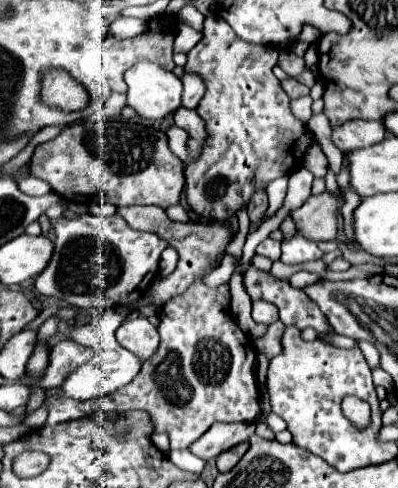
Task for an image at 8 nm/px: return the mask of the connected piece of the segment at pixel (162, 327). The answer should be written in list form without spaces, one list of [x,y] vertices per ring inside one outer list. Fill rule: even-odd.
[[[201,278],[195,280],[185,294],[179,294],[163,304],[161,324],[159,324],[159,348],[145,360],[141,372],[127,386],[115,390],[115,394],[103,394],[103,398],[91,398],[75,402],[73,398],[55,398],[57,388],[45,390],[47,400],[47,426],[55,426],[67,420],[77,420],[97,412],[123,412],[131,408],[147,410],[153,418],[155,432],[167,432],[171,438],[171,448],[189,448],[197,438],[201,438],[215,422],[257,422],[261,416],[259,408],[259,388],[253,374],[255,346],[253,340],[237,326],[229,312],[229,284],[219,288],[207,288]]]

